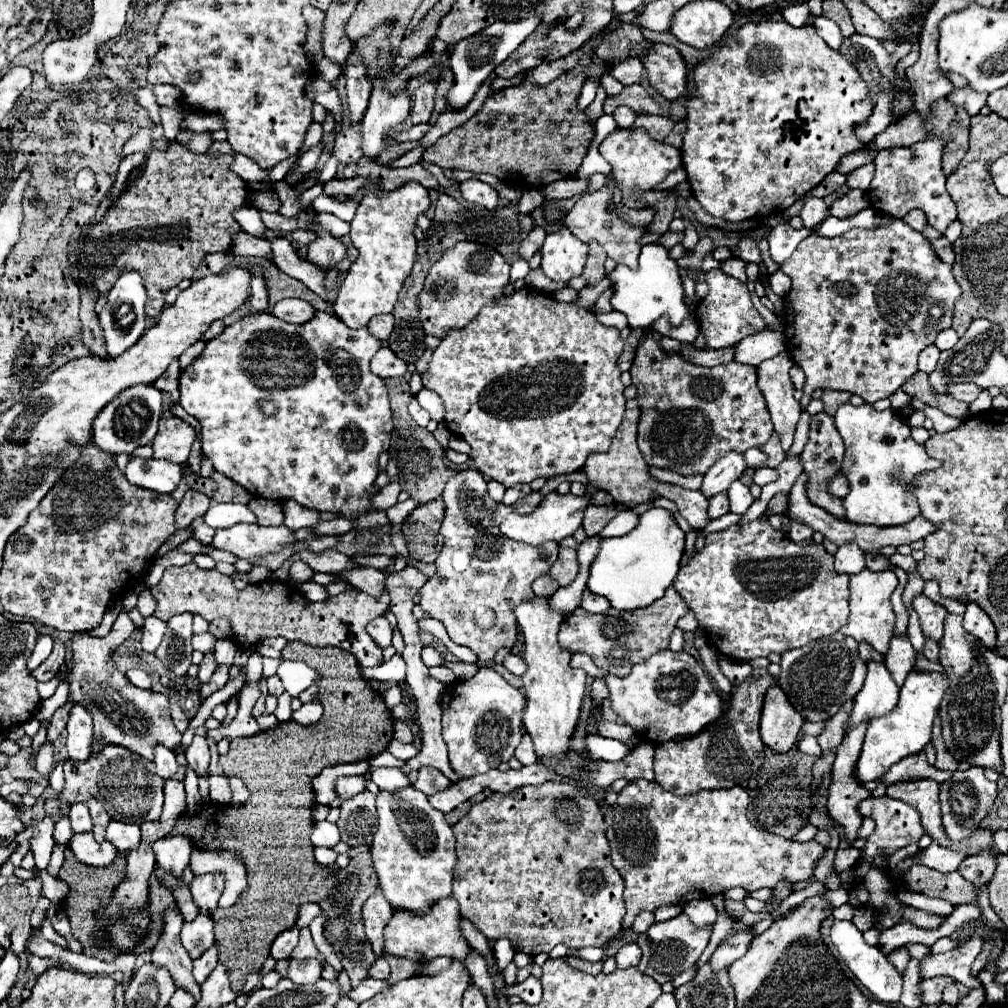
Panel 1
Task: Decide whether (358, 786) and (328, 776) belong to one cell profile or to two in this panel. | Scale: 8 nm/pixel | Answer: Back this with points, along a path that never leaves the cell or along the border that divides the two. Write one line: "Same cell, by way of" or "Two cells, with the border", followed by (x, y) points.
Two cells, with the border (338, 798), (338, 796), (336, 796), (336, 790), (334, 790), (334, 784), (336, 783), (336, 780), (338, 780), (338, 778), (351, 775), (368, 776)

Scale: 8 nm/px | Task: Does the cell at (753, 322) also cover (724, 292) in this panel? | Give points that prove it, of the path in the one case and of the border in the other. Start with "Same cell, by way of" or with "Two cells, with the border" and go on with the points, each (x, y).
Same cell, by way of (749, 318), (744, 296)

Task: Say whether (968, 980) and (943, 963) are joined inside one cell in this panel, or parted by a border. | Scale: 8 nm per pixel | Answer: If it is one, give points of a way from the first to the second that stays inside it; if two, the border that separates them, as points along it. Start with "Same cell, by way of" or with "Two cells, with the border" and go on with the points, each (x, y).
Same cell, by way of (955, 973)

